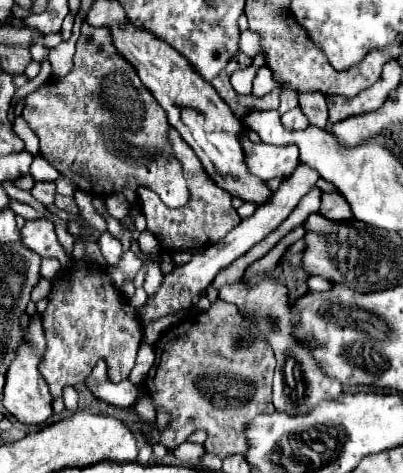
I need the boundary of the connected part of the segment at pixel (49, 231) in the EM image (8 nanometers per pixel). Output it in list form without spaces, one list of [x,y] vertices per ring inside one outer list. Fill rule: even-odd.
[[[29,220],[21,228],[21,242],[37,252],[41,258],[57,258],[63,268],[71,266],[71,258],[67,256],[65,248],[59,244],[55,236],[55,228],[47,220]]]

